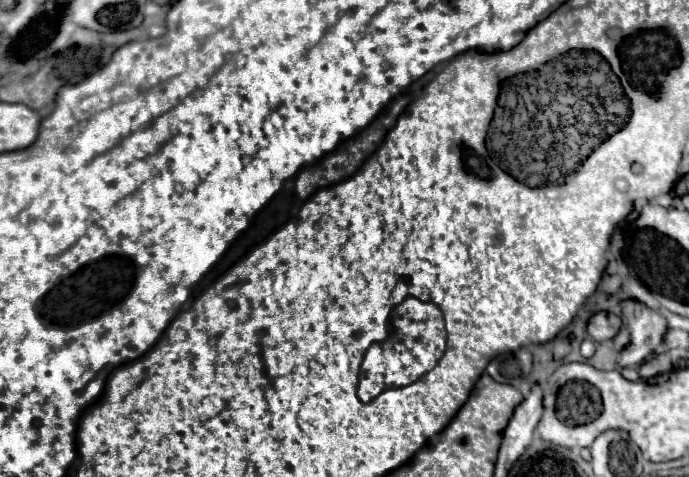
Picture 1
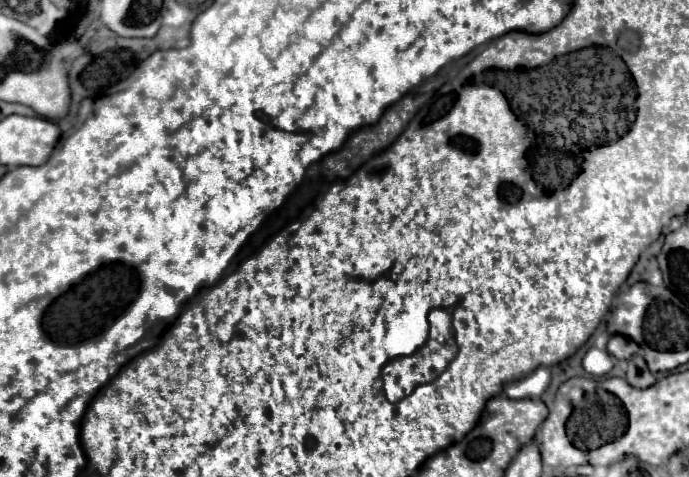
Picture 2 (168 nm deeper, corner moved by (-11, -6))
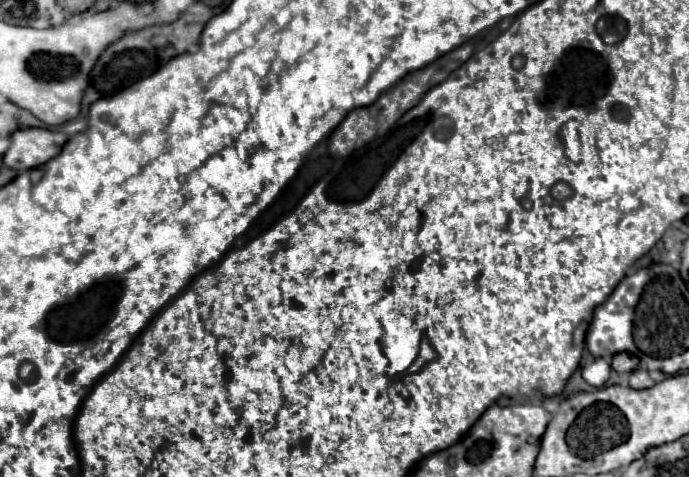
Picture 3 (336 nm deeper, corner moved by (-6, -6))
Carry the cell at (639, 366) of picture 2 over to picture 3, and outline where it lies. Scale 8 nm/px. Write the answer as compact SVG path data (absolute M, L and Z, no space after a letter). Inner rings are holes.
M638 368L638 370L630 372L630 386L636 388L636 390L642 390L642 388L654 386L654 380L648 376L646 370L640 370L640 368Z

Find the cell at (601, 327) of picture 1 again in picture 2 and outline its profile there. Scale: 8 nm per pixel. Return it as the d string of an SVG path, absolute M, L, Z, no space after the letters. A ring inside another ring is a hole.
M613 334L613 336L609 338L609 342L607 342L609 354L615 356L615 358L619 358L619 360L631 358L631 356L637 352L637 348L639 348L639 346L637 346L633 340L629 340L627 336L623 336L623 334Z

